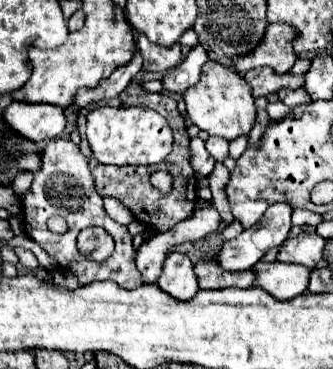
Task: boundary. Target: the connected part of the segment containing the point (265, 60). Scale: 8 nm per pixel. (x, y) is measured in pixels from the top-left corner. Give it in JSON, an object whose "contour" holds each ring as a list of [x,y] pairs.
{"contour":[[[268,25],[262,41],[252,53],[234,57],[234,67],[238,73],[246,73],[256,67],[270,67],[274,73],[288,73],[298,59],[292,49],[294,29],[288,25]]]}

